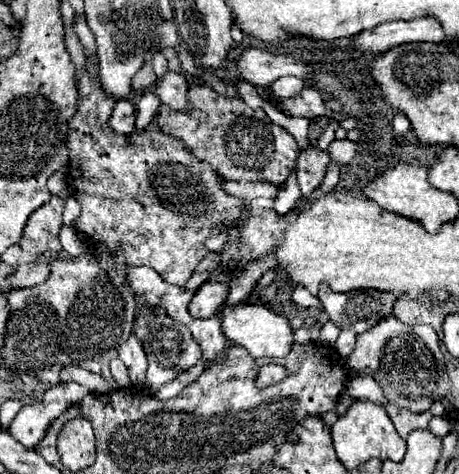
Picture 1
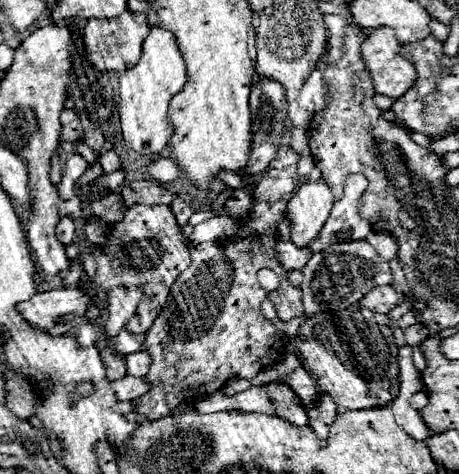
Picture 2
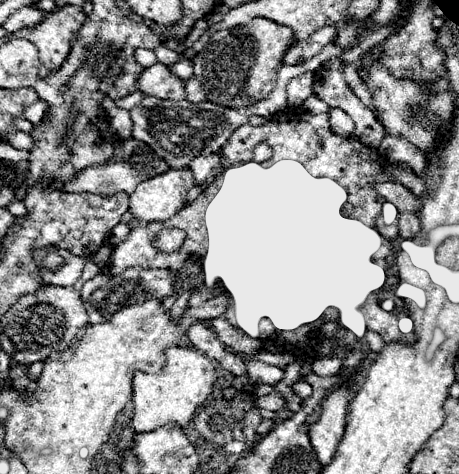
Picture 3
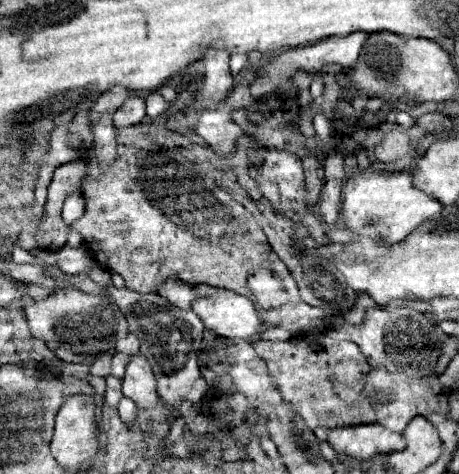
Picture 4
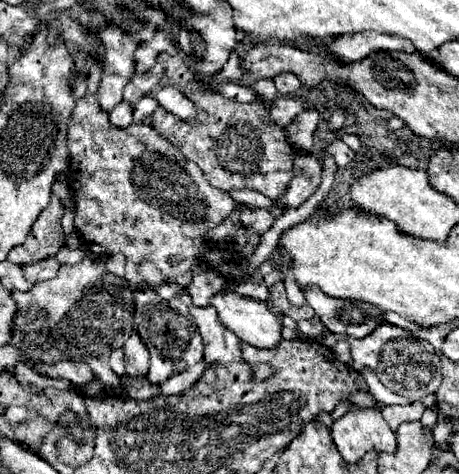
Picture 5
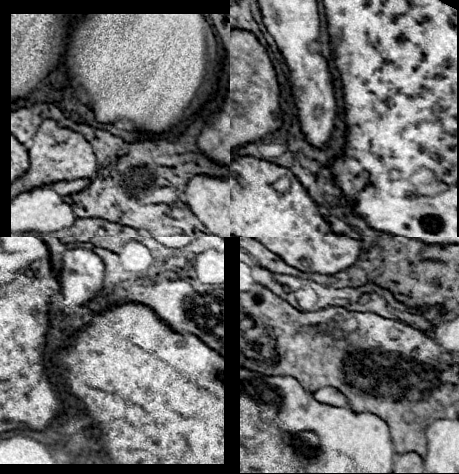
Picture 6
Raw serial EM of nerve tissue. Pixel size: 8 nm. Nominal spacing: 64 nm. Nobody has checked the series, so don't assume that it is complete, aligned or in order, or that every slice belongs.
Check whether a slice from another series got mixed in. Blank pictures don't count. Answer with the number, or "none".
6

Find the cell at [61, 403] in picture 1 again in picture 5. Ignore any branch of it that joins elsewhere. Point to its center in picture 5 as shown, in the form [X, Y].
[16, 416]

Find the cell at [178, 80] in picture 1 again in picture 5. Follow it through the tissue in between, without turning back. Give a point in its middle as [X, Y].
[170, 97]

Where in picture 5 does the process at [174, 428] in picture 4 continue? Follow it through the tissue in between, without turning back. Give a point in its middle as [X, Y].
[180, 384]

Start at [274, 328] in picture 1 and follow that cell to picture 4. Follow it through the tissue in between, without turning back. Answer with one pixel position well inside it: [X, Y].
[226, 313]

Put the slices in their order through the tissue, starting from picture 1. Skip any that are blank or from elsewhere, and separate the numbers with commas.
1, 5, 2, 3, 4

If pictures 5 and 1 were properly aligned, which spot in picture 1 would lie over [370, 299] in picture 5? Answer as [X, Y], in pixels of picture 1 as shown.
[372, 287]

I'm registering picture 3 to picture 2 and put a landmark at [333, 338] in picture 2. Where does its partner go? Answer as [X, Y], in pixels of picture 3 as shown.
[240, 88]

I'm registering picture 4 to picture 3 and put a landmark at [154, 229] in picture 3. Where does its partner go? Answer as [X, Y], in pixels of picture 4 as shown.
[264, 305]

